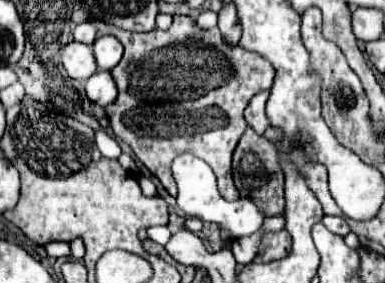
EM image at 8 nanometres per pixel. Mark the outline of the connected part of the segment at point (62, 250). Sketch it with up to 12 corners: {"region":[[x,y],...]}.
{"region":[[51,242],[45,246],[53,258],[69,256],[69,242]]}

